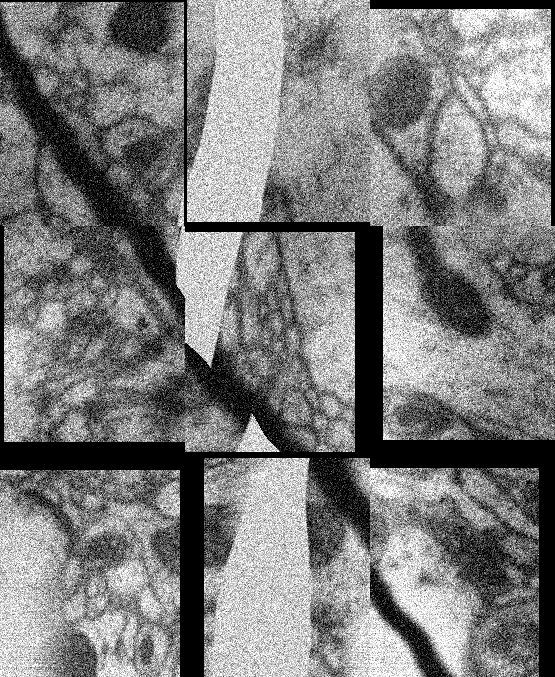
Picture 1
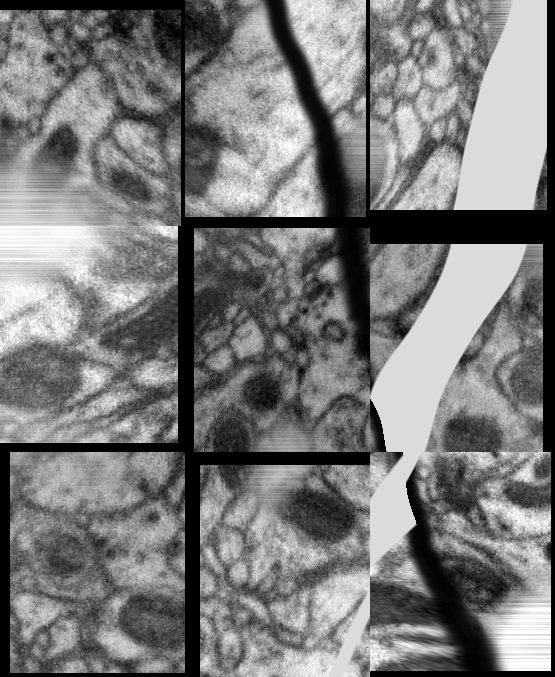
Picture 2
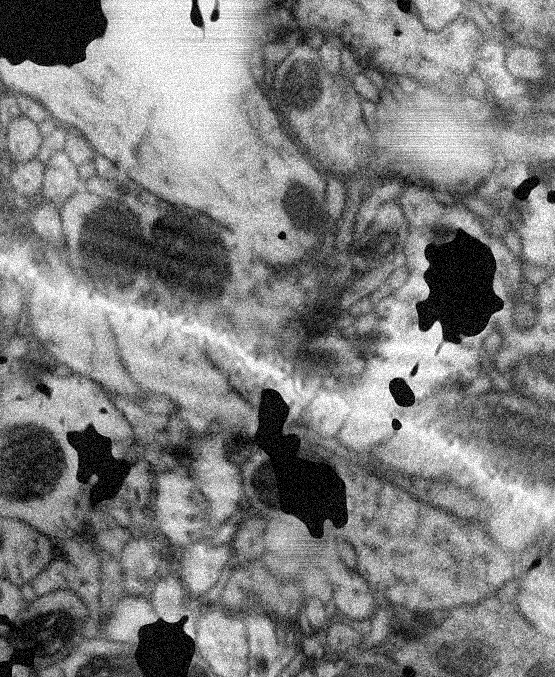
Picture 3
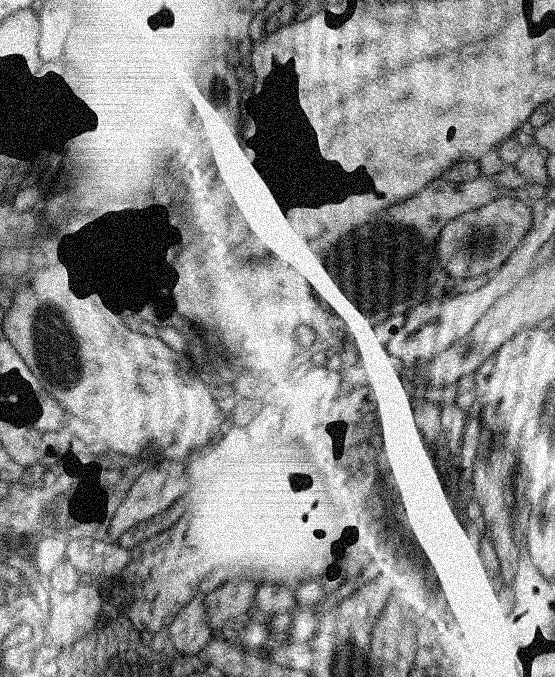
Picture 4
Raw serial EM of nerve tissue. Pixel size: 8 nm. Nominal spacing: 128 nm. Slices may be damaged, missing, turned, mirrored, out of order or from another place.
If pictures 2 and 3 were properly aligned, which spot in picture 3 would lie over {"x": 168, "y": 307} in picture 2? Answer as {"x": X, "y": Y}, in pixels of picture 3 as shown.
{"x": 367, "y": 378}

